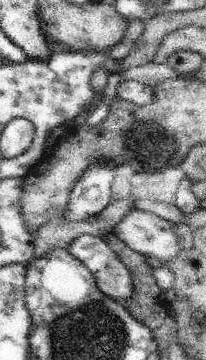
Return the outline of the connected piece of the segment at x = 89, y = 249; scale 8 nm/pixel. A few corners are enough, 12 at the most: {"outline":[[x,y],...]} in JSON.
{"outline":[[81,235],[69,252],[98,289],[122,305],[134,291],[104,238]]}

